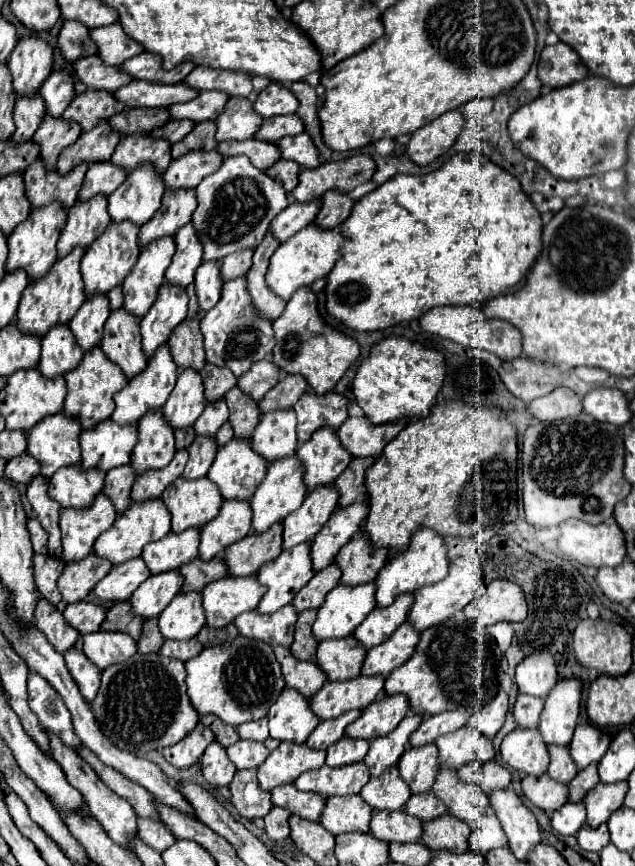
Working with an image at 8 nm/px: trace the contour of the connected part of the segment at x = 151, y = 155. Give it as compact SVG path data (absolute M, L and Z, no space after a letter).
M134 134L132 138L122 138L112 154L110 162L120 166L126 174L136 170L140 164L152 164L160 174L172 162L168 142L152 142L146 134Z

